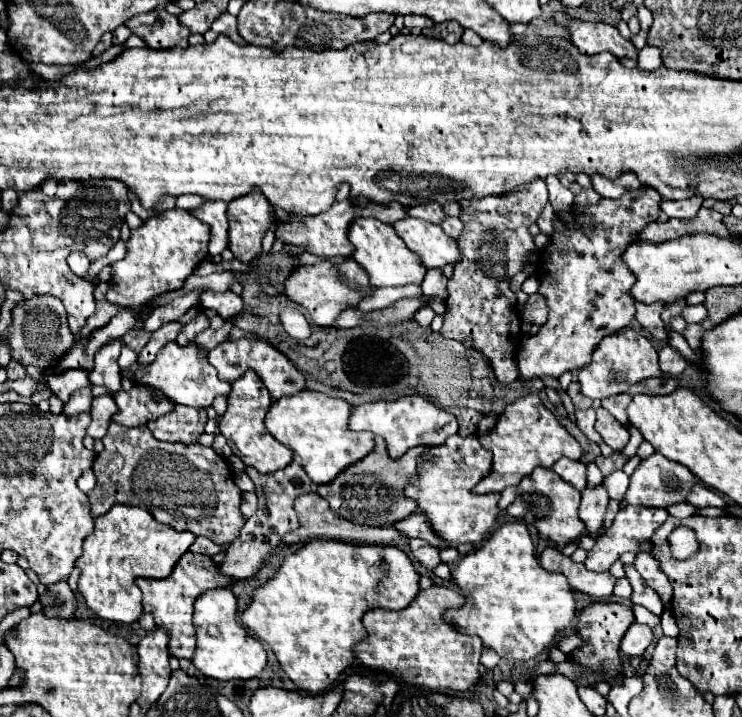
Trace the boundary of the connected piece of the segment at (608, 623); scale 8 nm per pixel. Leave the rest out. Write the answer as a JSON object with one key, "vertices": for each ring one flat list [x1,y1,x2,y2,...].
{"vertices":[[591,603,589,607,585,607,579,617,577,617,577,635,583,639,583,643,571,653,573,661,583,667,583,669,591,669,593,675,579,675,575,679,577,685,583,687,593,687,595,683,603,681,603,675,607,675,607,683,609,685,617,685,623,681,623,661,619,655,619,643,625,635,625,631,629,629,629,625,635,621,633,611,629,605,621,605,621,603]]}

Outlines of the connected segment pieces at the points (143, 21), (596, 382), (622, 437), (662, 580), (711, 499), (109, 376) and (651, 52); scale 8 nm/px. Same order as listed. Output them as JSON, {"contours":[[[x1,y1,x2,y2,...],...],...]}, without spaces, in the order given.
{"contours":[[[163,7,151,13,143,13,139,17,131,17,127,25,135,35,139,35,149,49,173,49,173,47,189,47,187,39,191,31,179,23,179,19,167,13]],[[623,329,621,333,605,337,599,347,593,353,593,361,585,367,585,375,579,375,581,383,581,393,589,399,605,399,617,393,625,393,631,385,651,379,651,377,661,377,663,371,659,369,657,363,657,351,645,339,639,331,635,329]],[[603,407,597,409,597,421,595,421,595,431,603,437,603,441,613,449,621,451,627,441,629,441,629,431,625,425,617,423,611,413,607,413]],[[637,553,633,565,635,565,635,569,641,573,641,577,645,579,645,583,661,597,663,605,669,609,673,587,671,587,671,583,667,581,667,577,663,575,663,571,659,569,659,563,657,563,649,553]],[[695,483,691,489,691,495,687,495,687,503,693,507,725,507,725,499,719,497,715,491]],[[109,341,95,353,95,363,89,371,89,381,93,385,105,385,111,393,121,389,121,369,117,365,117,357,121,351,121,341]],[[645,45,639,55,637,55,637,67,641,67,643,71,655,71,663,65,661,61,661,51,657,47,651,47,651,45]]]}

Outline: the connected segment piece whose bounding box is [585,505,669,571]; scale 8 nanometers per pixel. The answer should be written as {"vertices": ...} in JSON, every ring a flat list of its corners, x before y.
{"vertices":[[621,505,619,513,615,515,611,527,605,531,605,535,595,539,595,545,591,551,587,551,587,559,585,559,585,567,589,571,609,571,609,567,625,553,625,551,639,551,639,545,643,541,649,541,651,535,655,533,655,529,659,525,663,525,663,521,667,519,667,511,665,509,655,509,655,507,633,507,633,505]]}

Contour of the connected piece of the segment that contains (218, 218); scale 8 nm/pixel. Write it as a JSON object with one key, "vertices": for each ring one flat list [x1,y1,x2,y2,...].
{"vertices":[[205,201,197,209,191,209,199,221,209,223,211,227,211,241,209,241,209,255,219,255,227,249,227,203,223,201]]}

